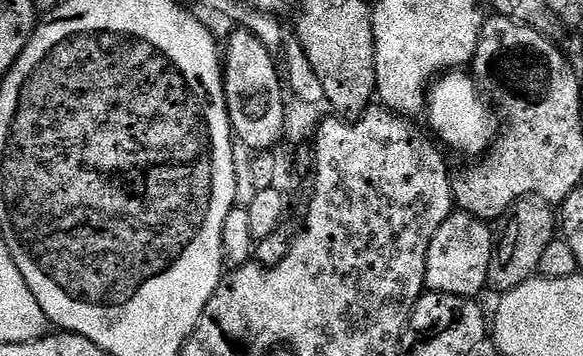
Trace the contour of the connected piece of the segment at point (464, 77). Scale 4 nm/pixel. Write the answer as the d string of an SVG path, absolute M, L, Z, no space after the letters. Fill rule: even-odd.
M449 71L432 82L427 93L428 113L429 125L437 132L436 140L442 146L450 145L457 153L470 153L477 157L492 143L493 136L497 133L496 115L489 110L476 83L465 71Z

